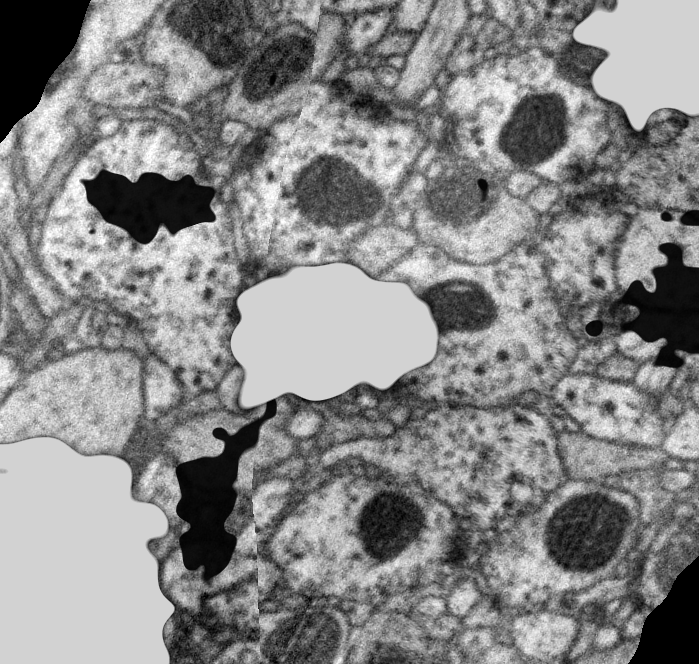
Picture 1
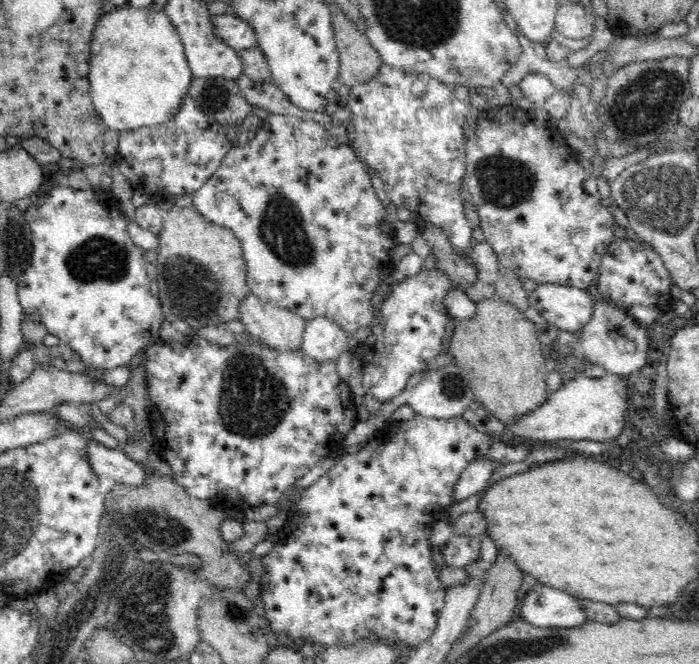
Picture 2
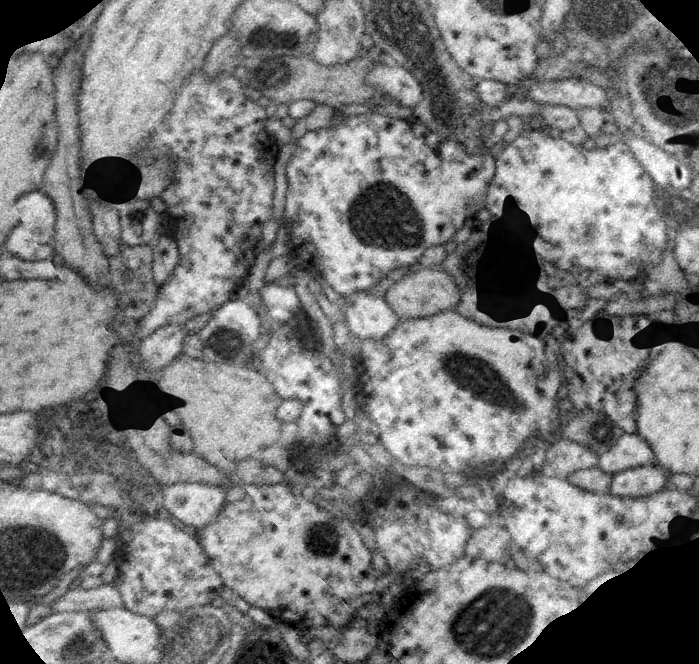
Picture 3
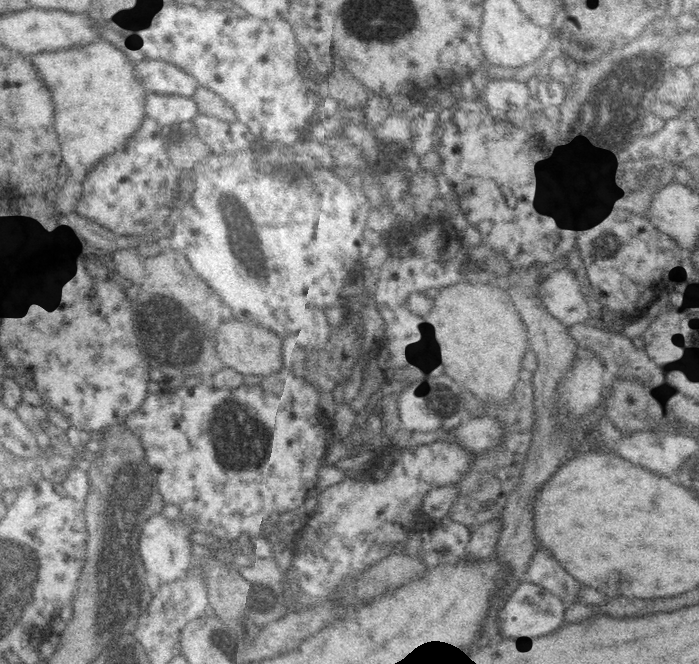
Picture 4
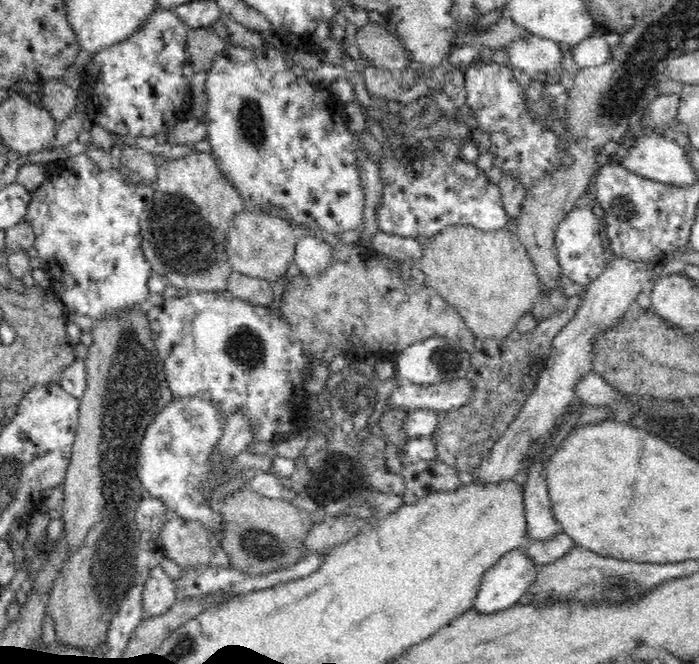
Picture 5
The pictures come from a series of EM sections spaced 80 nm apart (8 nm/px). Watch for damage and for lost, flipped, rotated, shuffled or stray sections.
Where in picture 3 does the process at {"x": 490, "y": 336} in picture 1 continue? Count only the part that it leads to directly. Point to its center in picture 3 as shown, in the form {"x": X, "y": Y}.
{"x": 443, "y": 393}

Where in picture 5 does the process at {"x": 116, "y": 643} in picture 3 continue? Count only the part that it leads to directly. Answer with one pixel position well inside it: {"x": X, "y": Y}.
{"x": 655, "y": 156}

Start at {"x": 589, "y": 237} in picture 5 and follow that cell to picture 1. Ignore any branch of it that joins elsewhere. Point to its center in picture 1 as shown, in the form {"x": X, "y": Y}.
{"x": 268, "y": 501}

